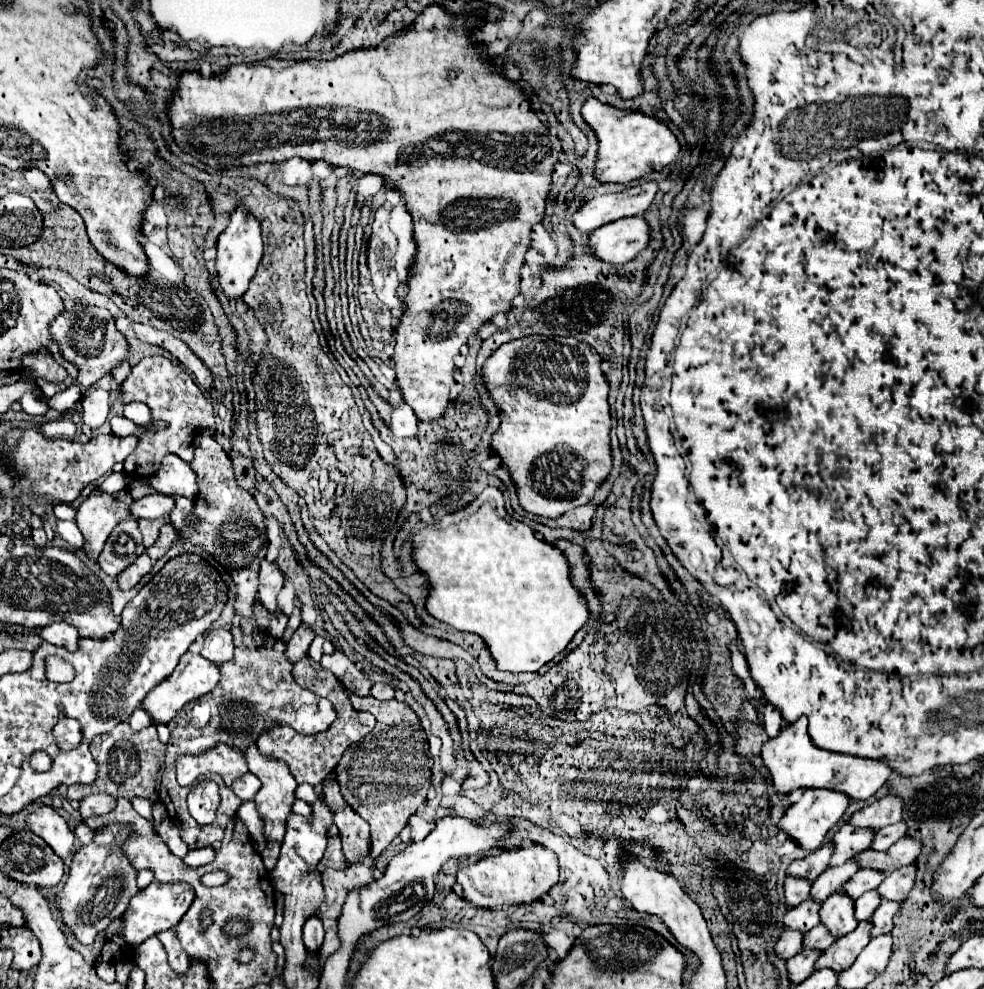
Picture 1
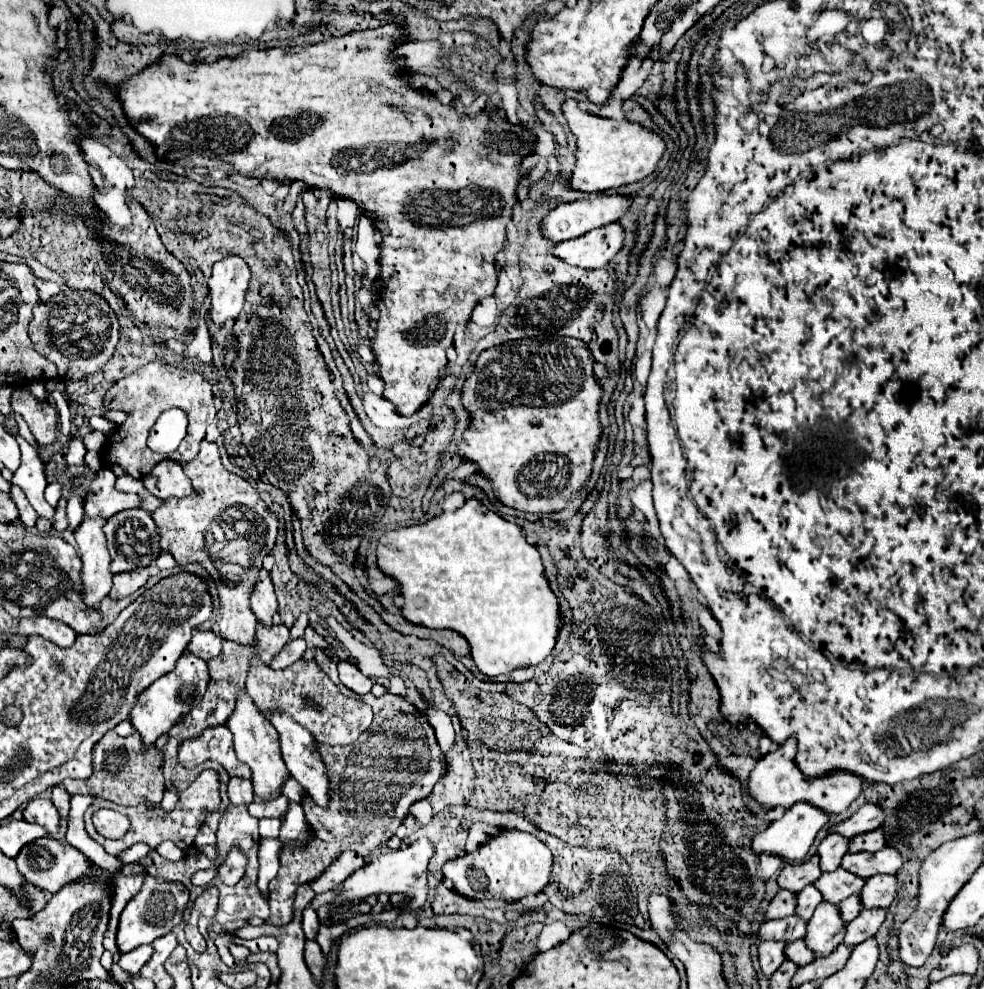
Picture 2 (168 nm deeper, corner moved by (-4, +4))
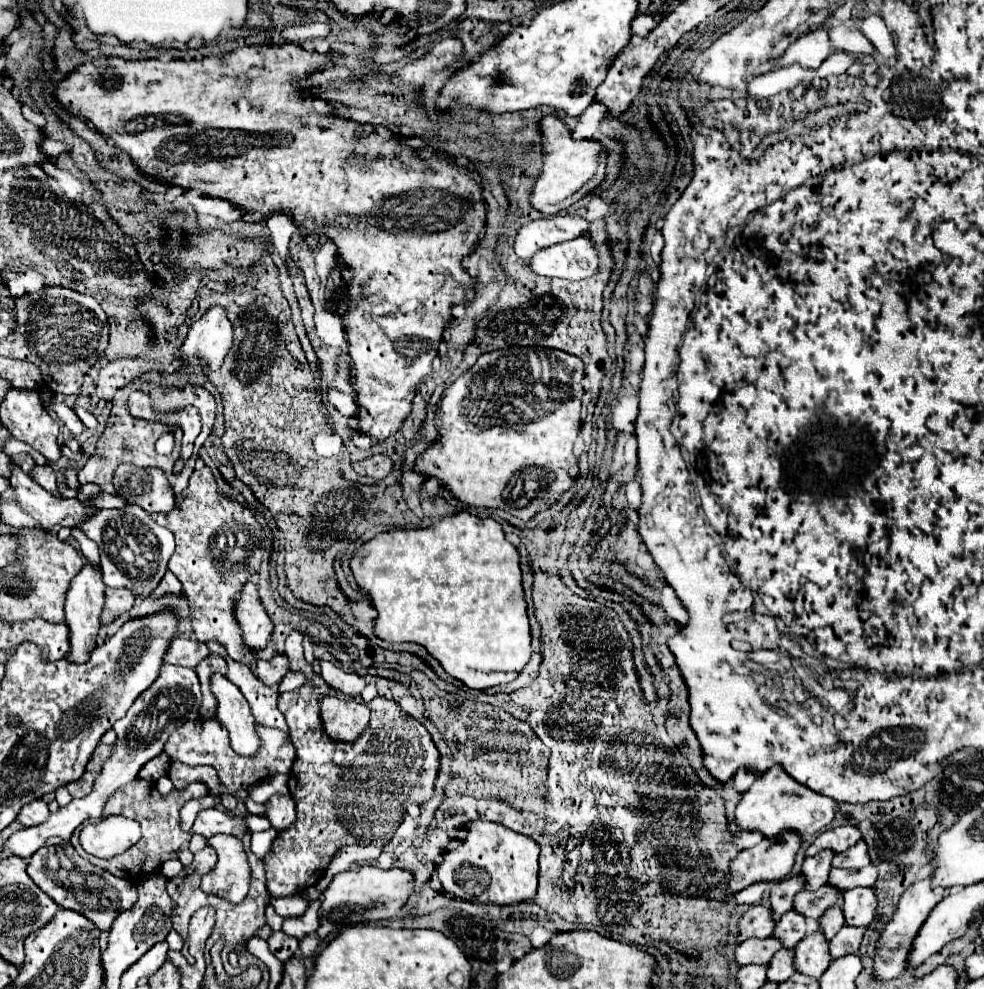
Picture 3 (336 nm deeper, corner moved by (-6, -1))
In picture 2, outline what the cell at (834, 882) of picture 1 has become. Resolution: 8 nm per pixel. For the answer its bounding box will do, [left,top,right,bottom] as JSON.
[796,884,822,920]

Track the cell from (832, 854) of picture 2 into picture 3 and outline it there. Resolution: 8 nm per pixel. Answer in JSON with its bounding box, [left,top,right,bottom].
[800,851,834,891]

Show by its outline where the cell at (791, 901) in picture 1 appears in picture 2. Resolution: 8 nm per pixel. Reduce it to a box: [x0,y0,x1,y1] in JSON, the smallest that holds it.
[766,890,796,920]

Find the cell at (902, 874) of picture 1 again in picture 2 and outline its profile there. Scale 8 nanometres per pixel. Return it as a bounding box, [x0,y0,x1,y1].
[860,874,896,908]

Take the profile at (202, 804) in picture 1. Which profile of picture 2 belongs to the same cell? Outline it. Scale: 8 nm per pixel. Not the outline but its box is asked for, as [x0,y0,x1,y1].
[84,770,220,856]

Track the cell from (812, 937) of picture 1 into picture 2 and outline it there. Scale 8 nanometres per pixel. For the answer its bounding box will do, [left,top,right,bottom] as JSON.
[786,938,816,966]

